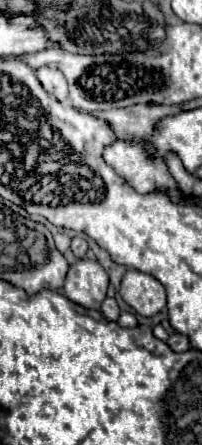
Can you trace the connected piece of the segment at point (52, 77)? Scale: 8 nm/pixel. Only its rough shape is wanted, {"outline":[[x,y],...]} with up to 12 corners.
{"outline":[[39,68],[37,78],[59,102],[67,100],[67,80],[57,68]]}

